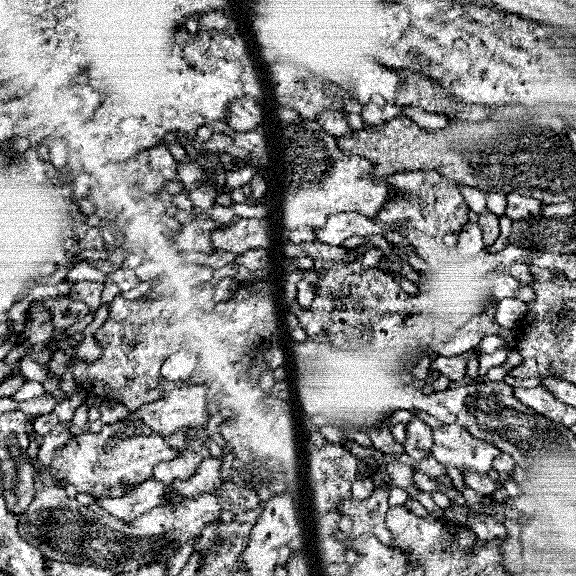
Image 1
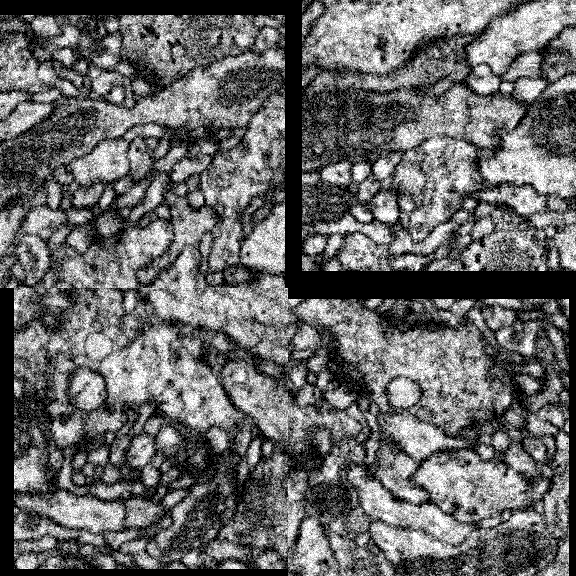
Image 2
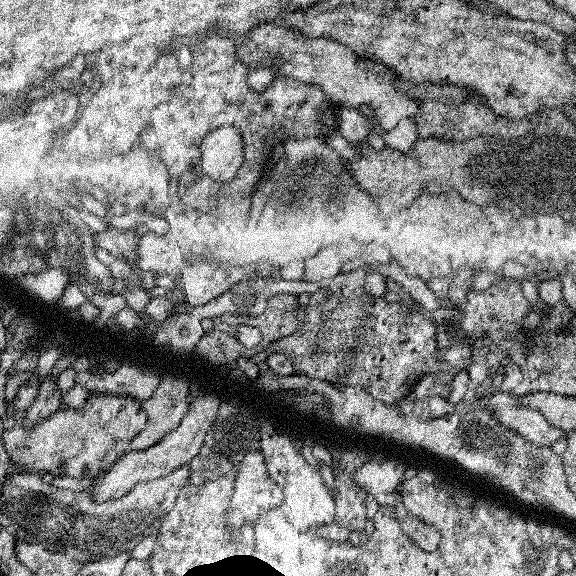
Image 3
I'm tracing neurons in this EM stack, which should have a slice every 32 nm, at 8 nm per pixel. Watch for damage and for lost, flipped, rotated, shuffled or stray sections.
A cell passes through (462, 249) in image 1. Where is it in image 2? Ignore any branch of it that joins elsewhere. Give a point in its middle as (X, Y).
(385, 208)

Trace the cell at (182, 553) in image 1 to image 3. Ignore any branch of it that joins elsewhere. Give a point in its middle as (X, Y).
(143, 550)

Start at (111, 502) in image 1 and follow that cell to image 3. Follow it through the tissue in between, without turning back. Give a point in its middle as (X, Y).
(184, 444)

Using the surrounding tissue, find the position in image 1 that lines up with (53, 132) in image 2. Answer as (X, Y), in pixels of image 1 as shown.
(511, 418)

